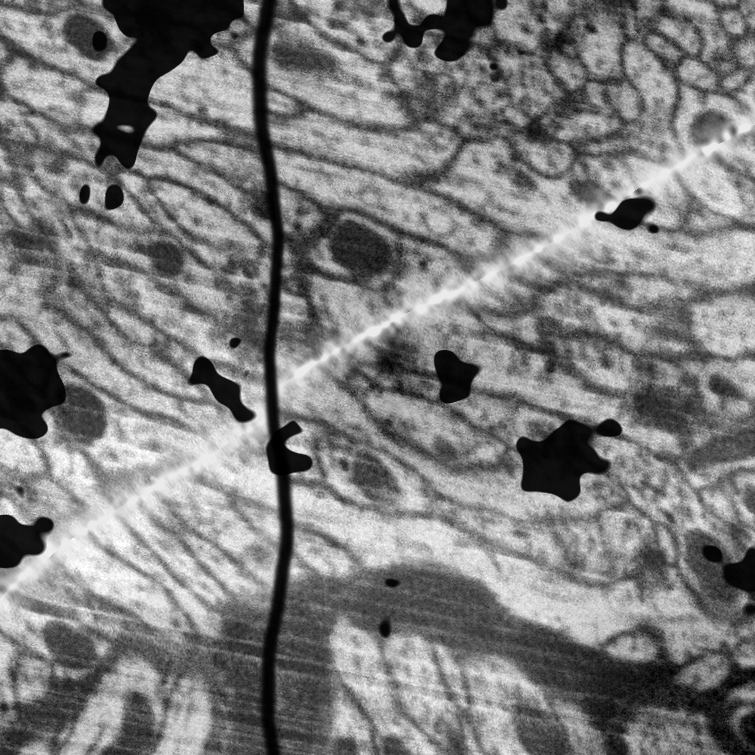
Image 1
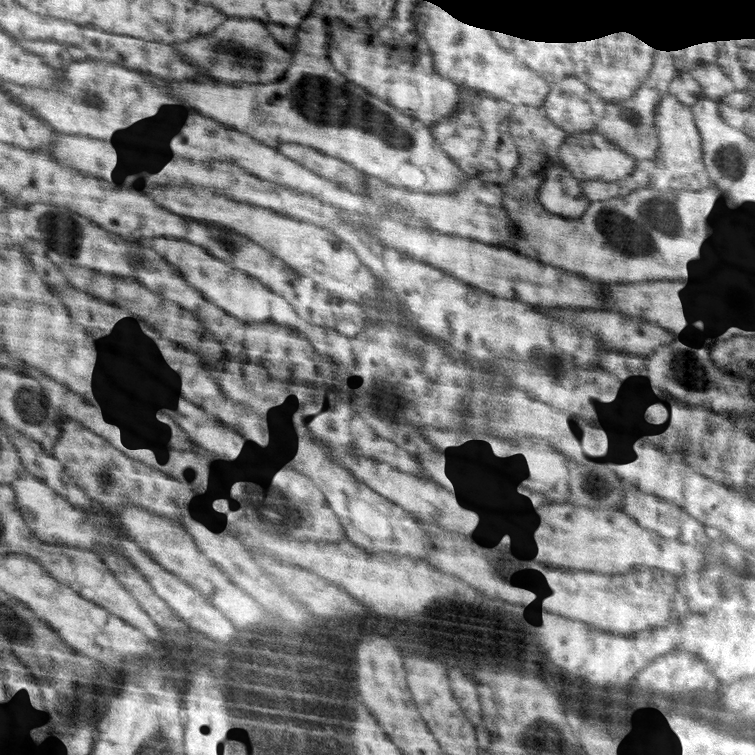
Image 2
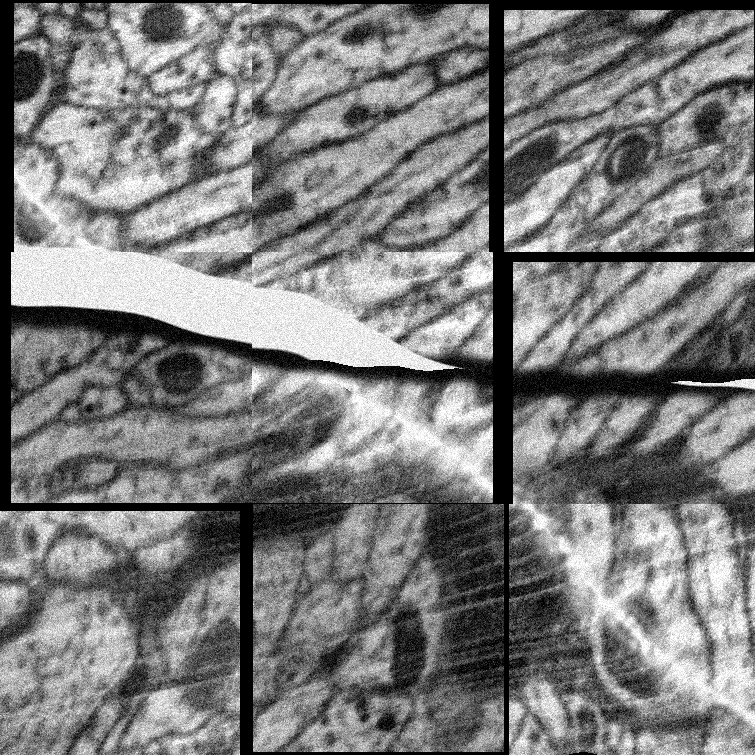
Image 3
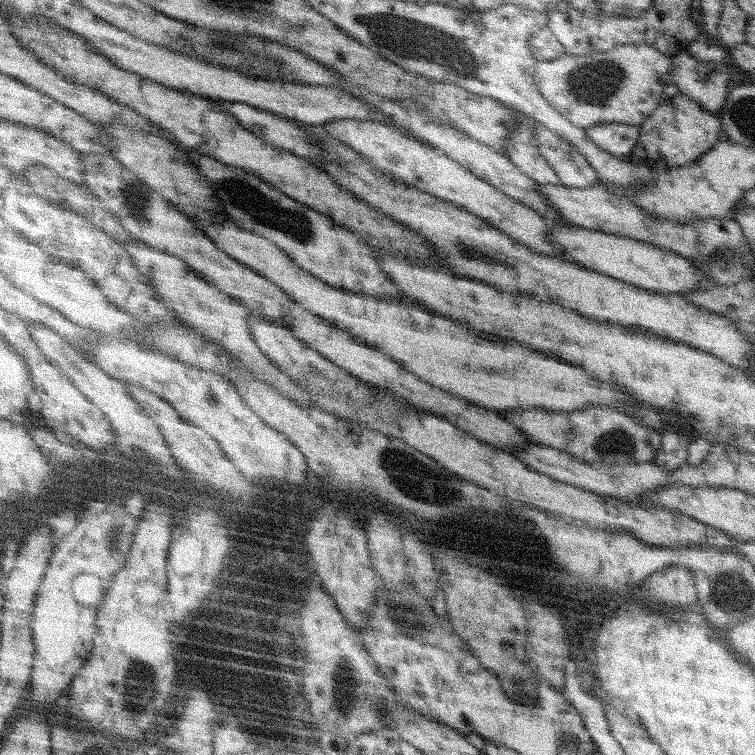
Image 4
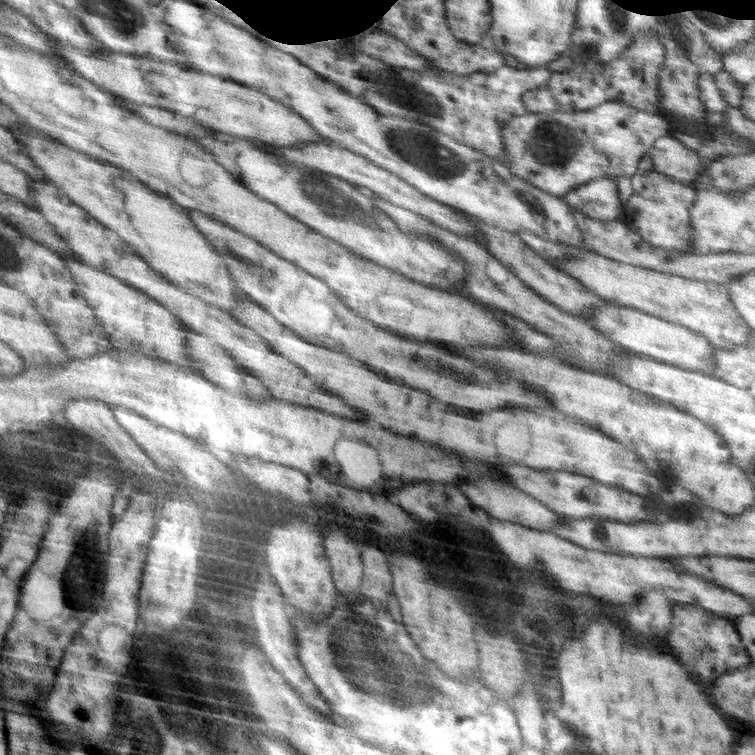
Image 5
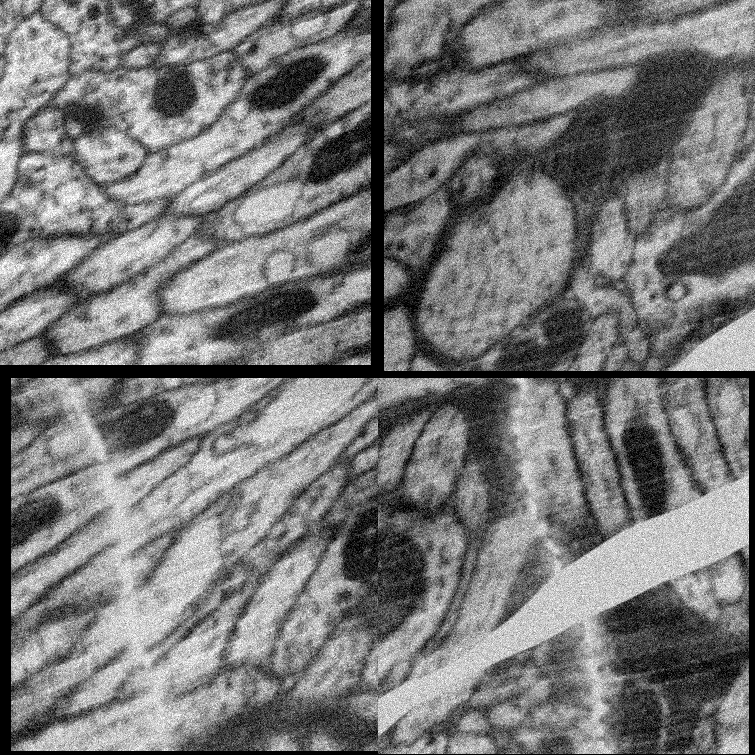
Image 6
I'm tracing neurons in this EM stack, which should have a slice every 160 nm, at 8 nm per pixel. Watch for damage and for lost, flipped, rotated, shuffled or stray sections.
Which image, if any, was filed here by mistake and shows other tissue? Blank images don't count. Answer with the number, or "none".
none

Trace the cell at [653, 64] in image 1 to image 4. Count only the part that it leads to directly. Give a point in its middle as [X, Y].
[679, 132]

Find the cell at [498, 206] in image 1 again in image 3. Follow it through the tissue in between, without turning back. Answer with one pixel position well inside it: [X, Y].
[118, 160]

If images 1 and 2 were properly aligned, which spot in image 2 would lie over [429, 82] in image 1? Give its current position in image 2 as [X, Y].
[454, 126]

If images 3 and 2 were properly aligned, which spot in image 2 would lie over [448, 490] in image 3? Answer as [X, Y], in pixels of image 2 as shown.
[314, 613]

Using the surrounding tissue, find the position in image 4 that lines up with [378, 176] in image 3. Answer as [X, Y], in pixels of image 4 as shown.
[370, 216]

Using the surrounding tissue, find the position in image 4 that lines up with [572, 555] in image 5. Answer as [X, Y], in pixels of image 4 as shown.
[606, 499]

